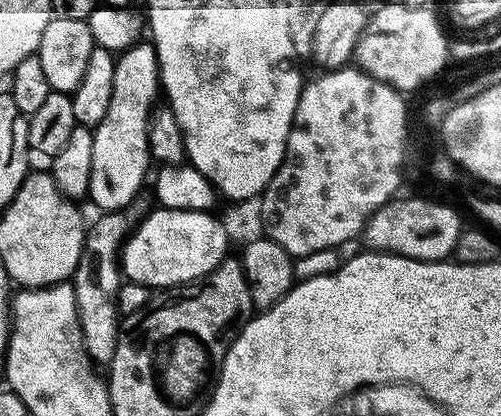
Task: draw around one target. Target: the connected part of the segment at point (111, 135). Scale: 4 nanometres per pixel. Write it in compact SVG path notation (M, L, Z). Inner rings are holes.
M153 43L133 44L115 59L114 64L115 73L108 112L103 120L92 128L94 141L88 187L90 187L91 202L102 214L127 209L130 206L128 204L137 198L142 183L145 180L147 183L148 173L152 168L148 130L151 115L160 100L158 55ZM146 171L148 171L147 176Z

